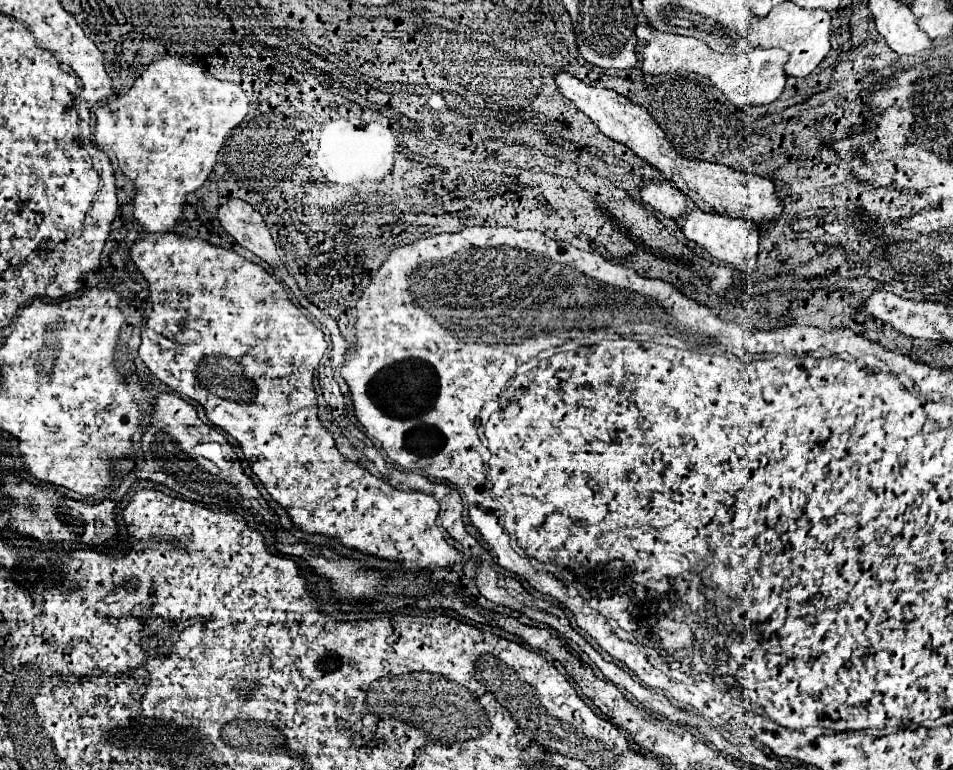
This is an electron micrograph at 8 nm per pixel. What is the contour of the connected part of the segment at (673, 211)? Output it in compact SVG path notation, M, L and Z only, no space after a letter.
M667 180L645 182L645 186L641 188L641 200L669 220L681 220L691 206L685 194L671 186Z

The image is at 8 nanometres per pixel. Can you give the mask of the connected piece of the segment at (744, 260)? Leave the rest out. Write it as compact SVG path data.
M693 208L689 212L689 216L685 216L683 220L683 234L687 236L687 240L695 242L697 246L701 246L703 250L707 250L713 258L735 266L737 270L741 270L743 274L751 274L757 268L757 254L759 254L759 232L755 234L751 222L741 220L741 218L727 218L727 216L719 216L719 214L705 214L699 208Z

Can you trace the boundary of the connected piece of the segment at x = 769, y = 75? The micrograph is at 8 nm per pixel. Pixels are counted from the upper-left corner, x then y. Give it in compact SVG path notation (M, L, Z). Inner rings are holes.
M653 30L653 38L645 44L643 50L641 69L647 76L657 76L661 80L677 76L681 72L699 72L707 76L727 96L729 102L737 106L755 106L755 104L771 104L781 96L787 80L787 74L783 70L787 60L789 54L779 48L771 48L771 50L761 48L755 50L753 54L729 56L729 54L709 52L709 46L697 38Z

